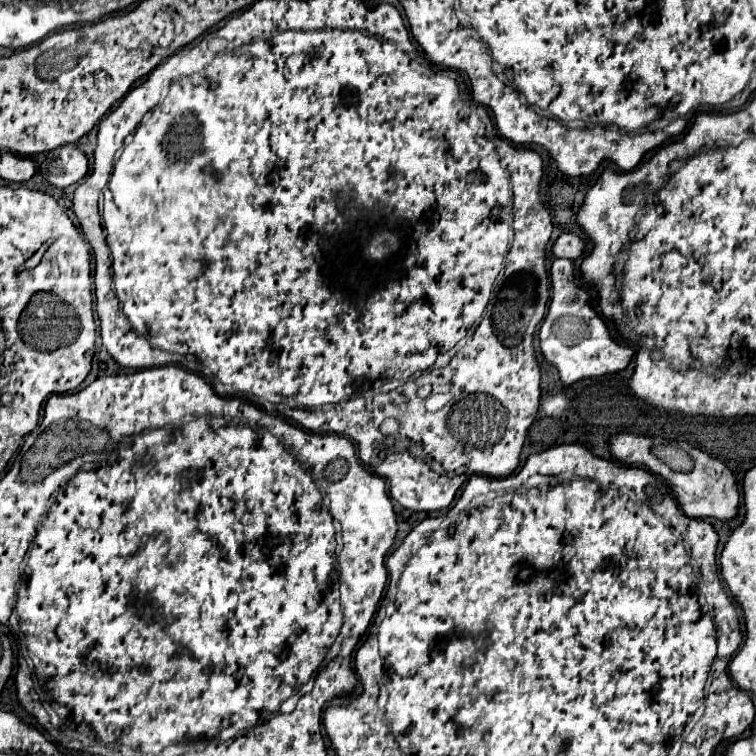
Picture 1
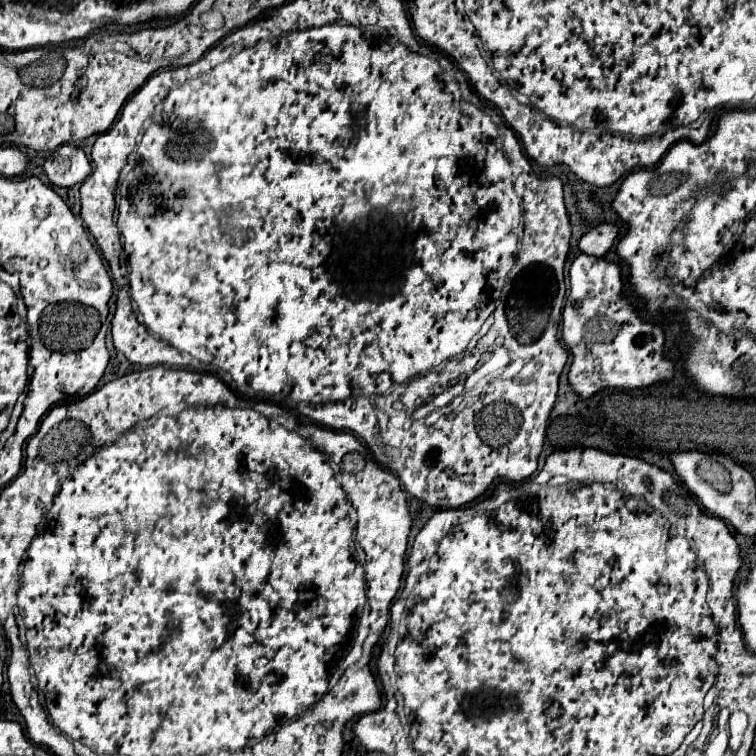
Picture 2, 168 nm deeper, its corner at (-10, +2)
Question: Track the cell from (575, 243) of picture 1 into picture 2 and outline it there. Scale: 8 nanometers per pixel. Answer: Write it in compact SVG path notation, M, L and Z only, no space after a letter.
M598 224L588 234L582 236L580 250L584 254L604 256L612 248L616 238L618 238L618 226L614 226L614 224Z

